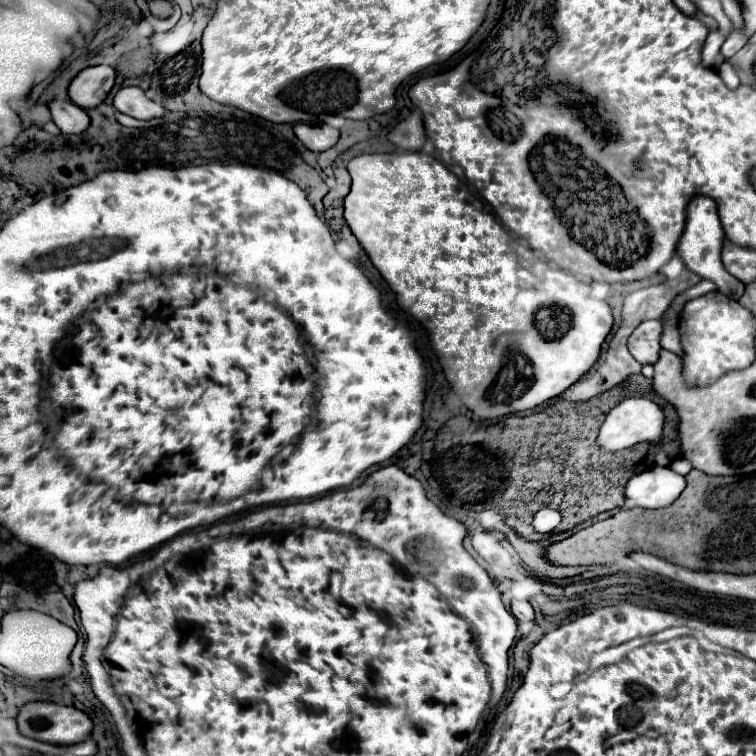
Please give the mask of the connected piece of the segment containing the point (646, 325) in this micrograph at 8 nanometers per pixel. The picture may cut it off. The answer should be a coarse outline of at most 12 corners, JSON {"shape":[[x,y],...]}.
{"shape":[[643,321],[629,337],[639,363],[659,359],[661,321]]}

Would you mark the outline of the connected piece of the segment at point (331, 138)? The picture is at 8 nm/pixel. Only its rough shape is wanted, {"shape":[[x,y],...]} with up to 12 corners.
{"shape":[[293,125],[297,139],[313,153],[331,149],[339,129]]}

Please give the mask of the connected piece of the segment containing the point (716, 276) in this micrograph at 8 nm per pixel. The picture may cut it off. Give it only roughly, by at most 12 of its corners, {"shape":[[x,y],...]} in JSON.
{"shape":[[703,195],[687,209],[677,253],[687,269],[731,299],[745,285],[721,263],[717,203]]}

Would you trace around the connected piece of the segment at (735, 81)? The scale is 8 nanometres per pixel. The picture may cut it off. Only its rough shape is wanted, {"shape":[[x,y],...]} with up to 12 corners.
{"shape":[[729,61],[719,67],[719,75],[729,87],[741,81]]}

